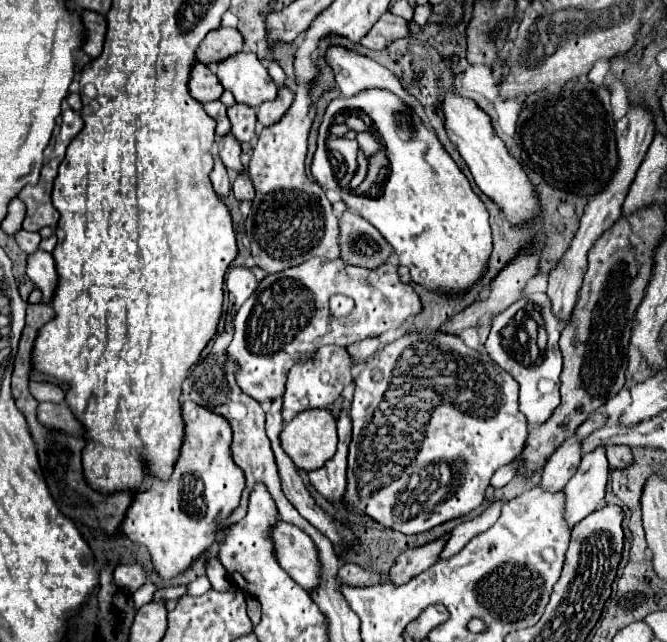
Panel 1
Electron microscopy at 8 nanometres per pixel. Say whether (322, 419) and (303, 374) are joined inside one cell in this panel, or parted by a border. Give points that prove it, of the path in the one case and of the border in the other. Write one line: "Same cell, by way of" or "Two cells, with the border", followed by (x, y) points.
Two cells, with the border (283, 423), (289, 423), (295, 416), (297, 416), (297, 414), (299, 414), (299, 412), (310, 410), (313, 408), (327, 407)

